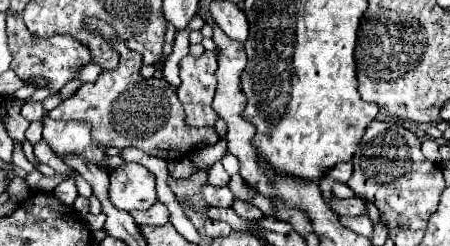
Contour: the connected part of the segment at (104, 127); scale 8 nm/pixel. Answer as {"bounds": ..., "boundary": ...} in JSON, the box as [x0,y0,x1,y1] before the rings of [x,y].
{"bounds":[49,51,219,155],"boundary":[[[125,51],[121,65],[113,71],[101,71],[95,83],[81,85],[69,99],[57,105],[49,115],[53,119],[85,119],[93,123],[93,139],[105,147],[137,147],[147,155],[187,155],[195,145],[213,145],[219,135],[213,127],[191,129],[185,125],[181,101],[169,89],[165,79],[143,79],[139,75],[141,55]]]}

